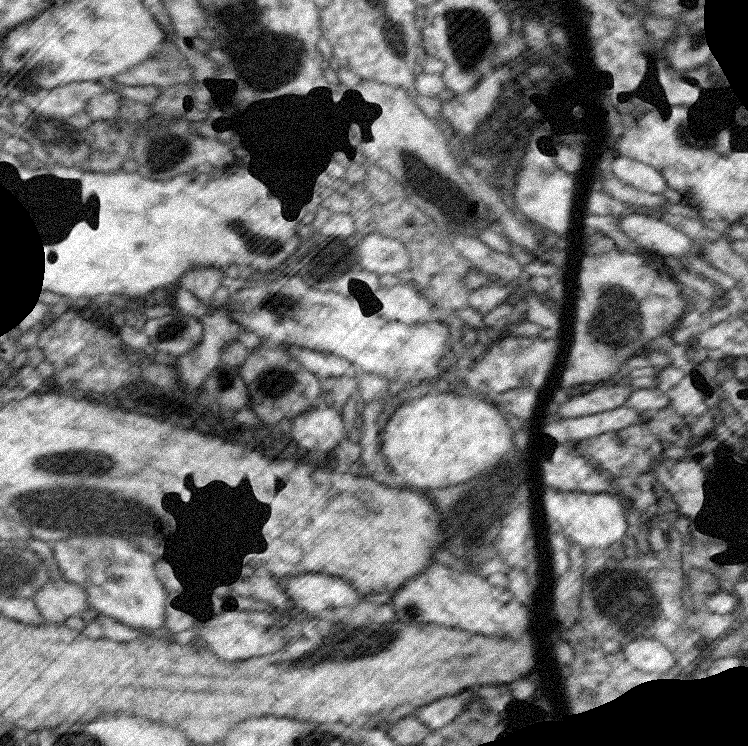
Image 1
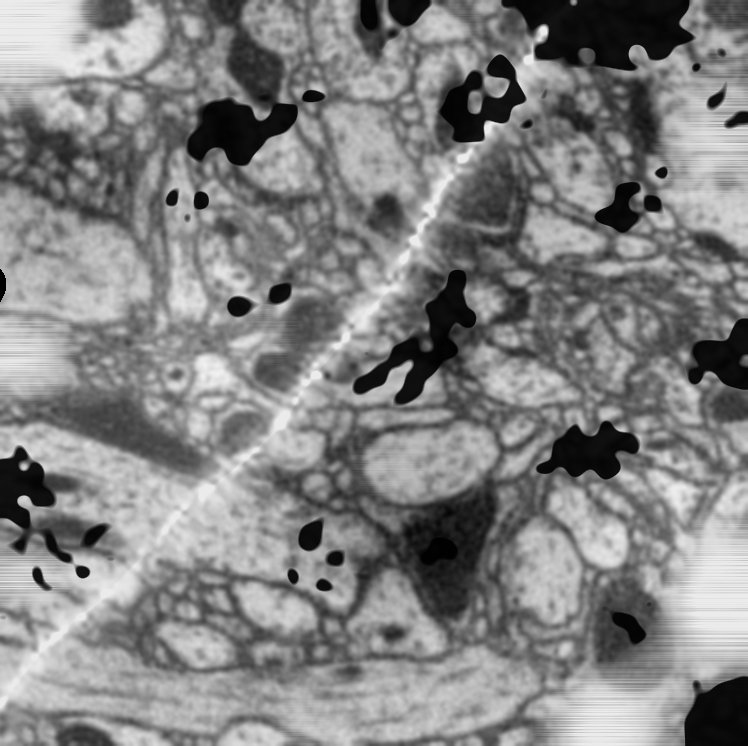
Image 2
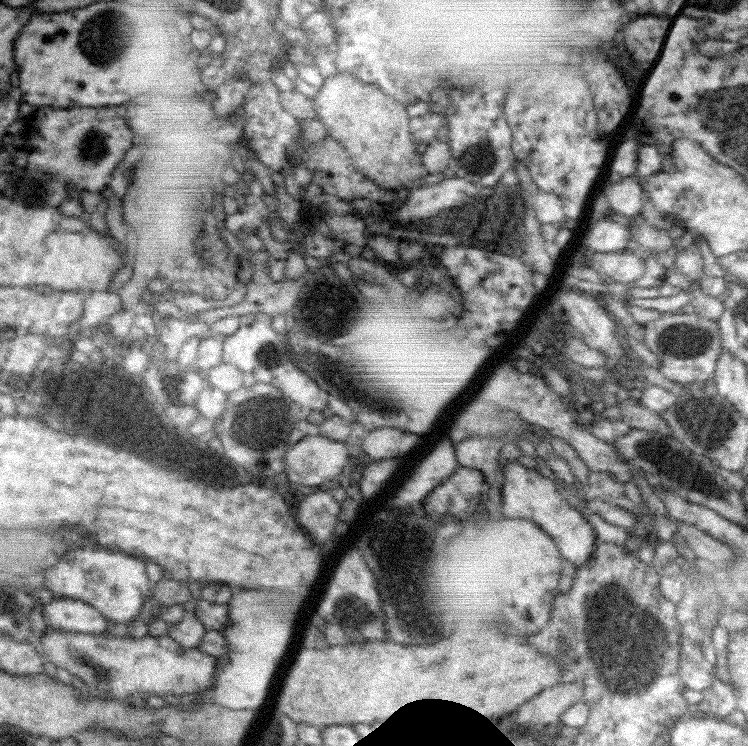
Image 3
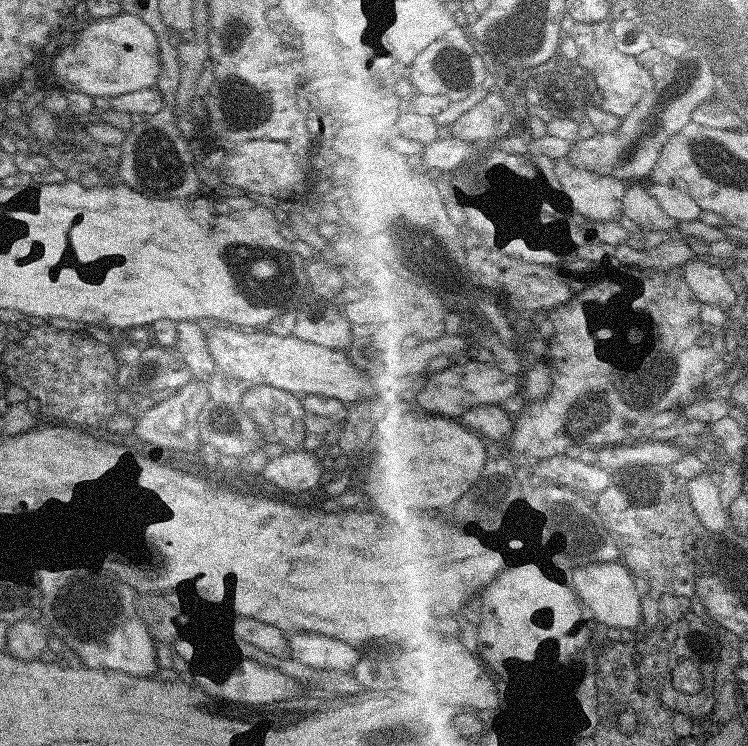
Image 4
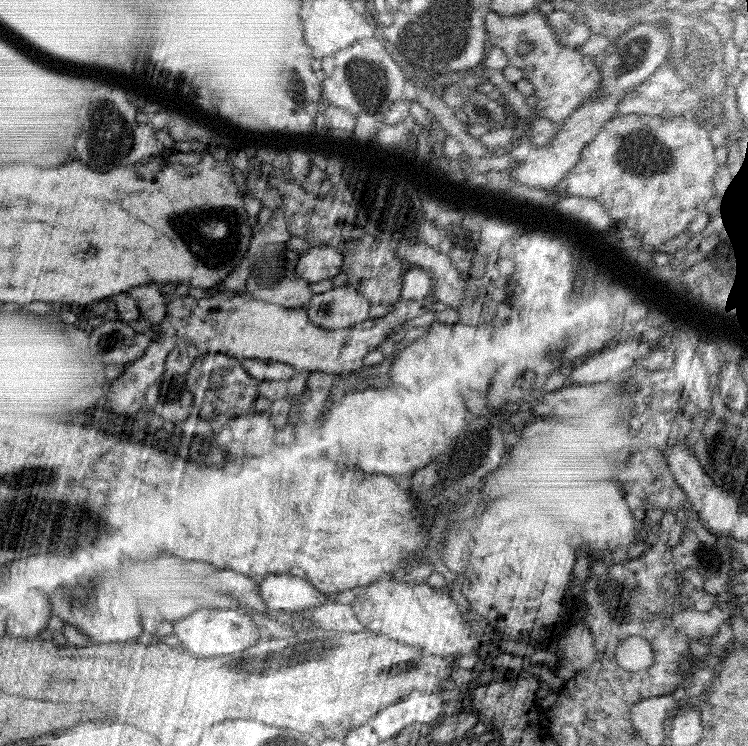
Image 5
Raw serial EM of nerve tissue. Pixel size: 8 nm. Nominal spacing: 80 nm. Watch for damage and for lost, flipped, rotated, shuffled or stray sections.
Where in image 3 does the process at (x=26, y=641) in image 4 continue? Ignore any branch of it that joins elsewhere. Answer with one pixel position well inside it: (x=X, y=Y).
(x=64, y=615)

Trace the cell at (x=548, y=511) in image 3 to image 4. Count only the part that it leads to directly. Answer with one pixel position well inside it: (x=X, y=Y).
(x=610, y=591)

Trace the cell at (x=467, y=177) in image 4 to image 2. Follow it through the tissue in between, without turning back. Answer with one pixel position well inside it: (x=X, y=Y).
(x=546, y=234)

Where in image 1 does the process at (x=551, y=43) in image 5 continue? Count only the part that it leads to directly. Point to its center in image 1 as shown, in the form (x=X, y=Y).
(x=626, y=68)

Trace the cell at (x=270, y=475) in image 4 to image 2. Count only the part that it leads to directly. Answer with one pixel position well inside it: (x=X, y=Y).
(x=301, y=450)

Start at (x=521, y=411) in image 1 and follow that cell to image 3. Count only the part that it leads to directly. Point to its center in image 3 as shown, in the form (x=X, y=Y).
(x=476, y=453)

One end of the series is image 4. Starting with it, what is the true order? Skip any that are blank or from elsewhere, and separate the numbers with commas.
4, 5, 1, 2, 3

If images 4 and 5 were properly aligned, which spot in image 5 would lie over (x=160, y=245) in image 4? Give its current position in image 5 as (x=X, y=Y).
(x=114, y=216)

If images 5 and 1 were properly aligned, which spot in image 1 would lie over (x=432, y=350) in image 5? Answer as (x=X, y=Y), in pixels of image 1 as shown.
(x=500, y=359)

